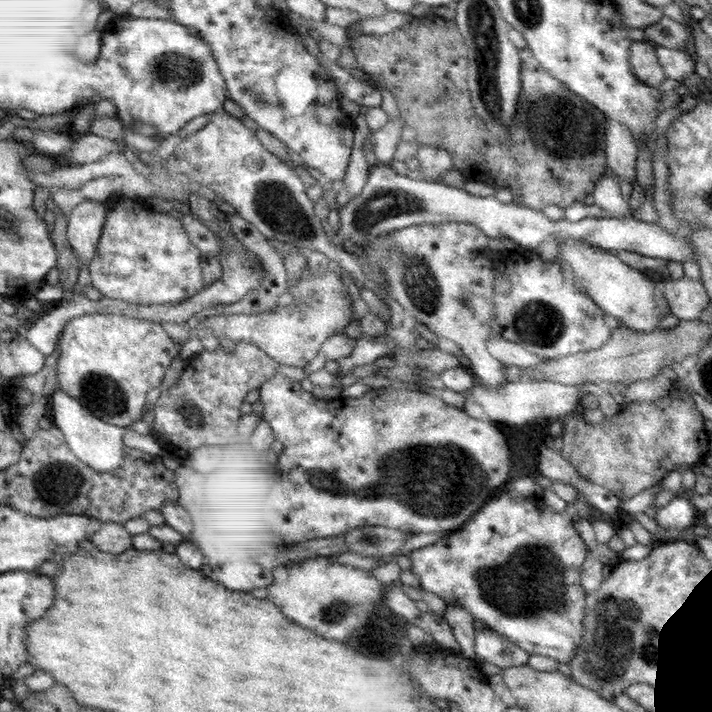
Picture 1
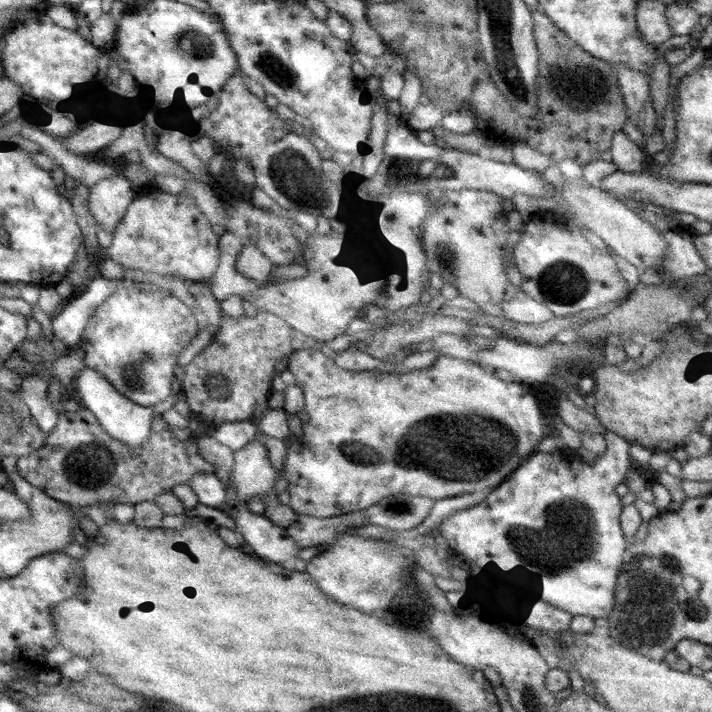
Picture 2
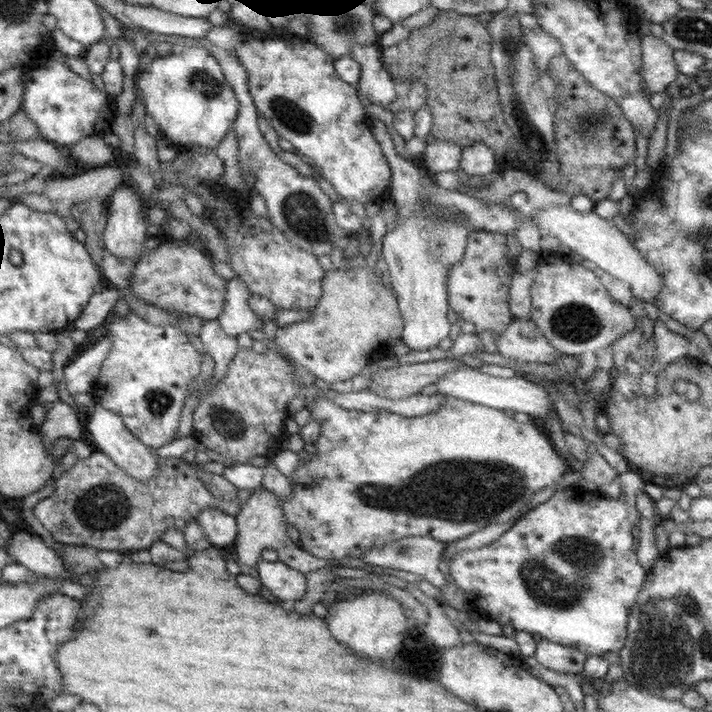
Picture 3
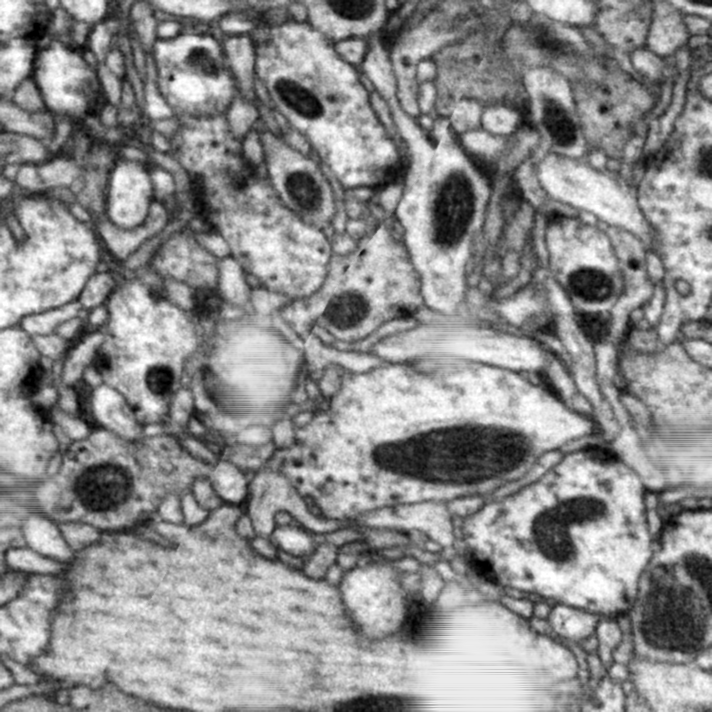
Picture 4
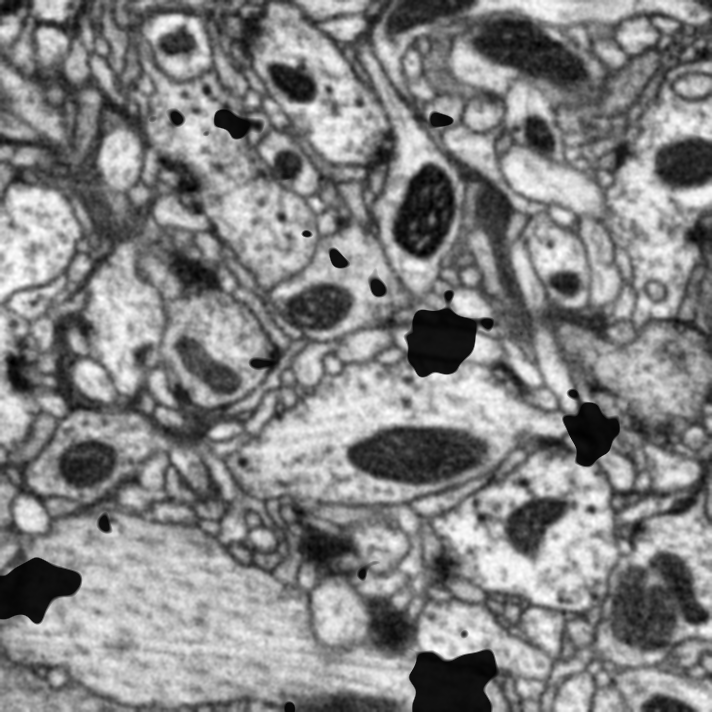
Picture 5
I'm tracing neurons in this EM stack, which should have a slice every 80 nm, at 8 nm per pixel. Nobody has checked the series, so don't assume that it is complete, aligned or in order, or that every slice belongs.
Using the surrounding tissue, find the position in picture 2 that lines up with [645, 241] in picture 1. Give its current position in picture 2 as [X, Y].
[666, 195]

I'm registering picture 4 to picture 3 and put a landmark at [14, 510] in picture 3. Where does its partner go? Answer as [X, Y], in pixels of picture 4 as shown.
[15, 489]

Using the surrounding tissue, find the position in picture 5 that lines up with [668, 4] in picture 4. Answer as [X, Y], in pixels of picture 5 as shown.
[643, 4]

